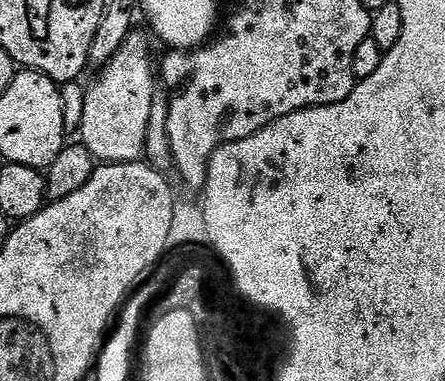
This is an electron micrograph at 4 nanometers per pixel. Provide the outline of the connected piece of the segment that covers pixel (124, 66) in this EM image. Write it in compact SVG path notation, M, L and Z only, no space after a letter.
M131 30L128 38L124 38L124 46L120 46L120 50L116 50L105 68L95 75L98 77L95 78L94 85L86 88L80 143L98 162L138 162L143 159L146 150L146 131L149 130L156 91L156 66L150 62L151 37L145 31L138 31Z

